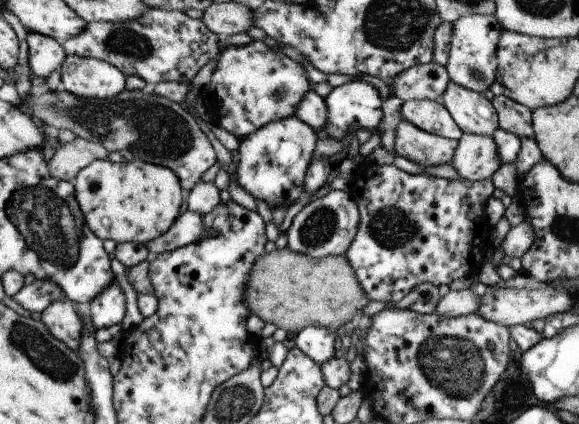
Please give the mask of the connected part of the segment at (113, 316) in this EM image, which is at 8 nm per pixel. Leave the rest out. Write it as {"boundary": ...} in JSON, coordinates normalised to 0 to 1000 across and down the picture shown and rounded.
{"boundary":[[[200,663],[154,712],[154,748],[164,778],[206,764],[212,738],[214,698]]]}

